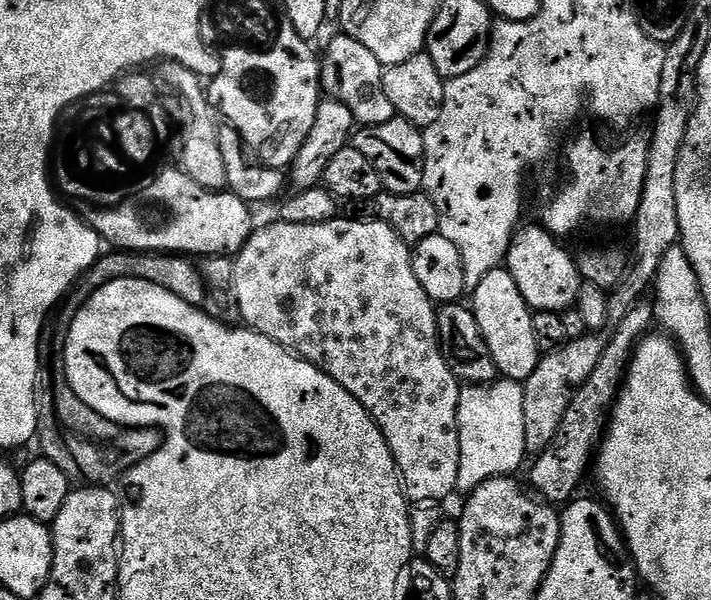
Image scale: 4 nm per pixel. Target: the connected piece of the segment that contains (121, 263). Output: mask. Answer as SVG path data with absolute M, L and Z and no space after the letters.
M123 250L113 251L113 256L101 255L93 268L89 268L79 280L76 281L71 292L68 293L59 309L63 325L72 324L74 318L82 310L82 306L98 289L104 287L111 280L139 280L150 284L159 284L167 288L178 298L182 298L189 306L200 306L204 300L204 280L196 273L191 259L173 258L167 254L129 254Z

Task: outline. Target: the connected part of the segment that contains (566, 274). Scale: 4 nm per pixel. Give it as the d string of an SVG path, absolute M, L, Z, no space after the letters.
M521 231L513 239L506 257L506 270L512 275L521 298L536 314L539 312L564 312L567 308L569 311L575 305L578 295L577 261L573 257L568 257L556 245L559 243L555 239L549 238L543 231L540 231L541 233L523 232Z

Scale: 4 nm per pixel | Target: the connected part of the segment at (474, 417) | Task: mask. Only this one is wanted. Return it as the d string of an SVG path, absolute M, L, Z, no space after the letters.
M496 382L465 391L458 406L460 461L456 492L471 494L487 480L511 477L526 459L523 430L523 387L516 382Z

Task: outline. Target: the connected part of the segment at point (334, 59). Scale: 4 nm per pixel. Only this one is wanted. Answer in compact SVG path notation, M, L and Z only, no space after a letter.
M336 34L328 44L328 53L322 56L320 87L323 95L350 110L353 121L360 128L377 128L396 116L394 106L390 106L378 76L368 72L368 64L372 63L372 55L366 48L354 42L354 38L343 34Z

